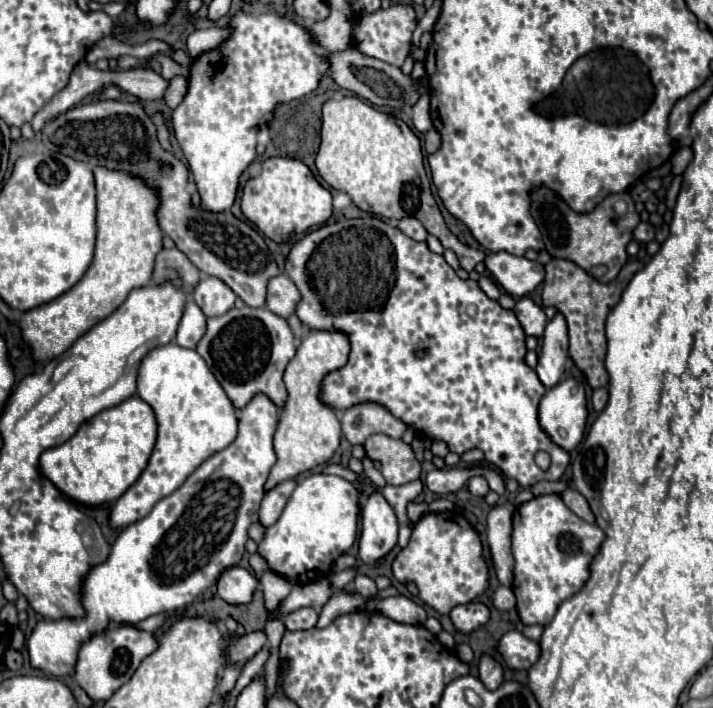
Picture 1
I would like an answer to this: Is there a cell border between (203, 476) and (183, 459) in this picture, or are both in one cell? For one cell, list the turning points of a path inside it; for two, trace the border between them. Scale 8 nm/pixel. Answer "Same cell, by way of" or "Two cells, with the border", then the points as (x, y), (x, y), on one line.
Two cells, with the border (154, 506), (158, 501), (179, 489), (179, 486), (182, 486), (183, 482), (206, 459), (219, 453), (222, 449), (226, 449), (237, 437), (237, 433)

